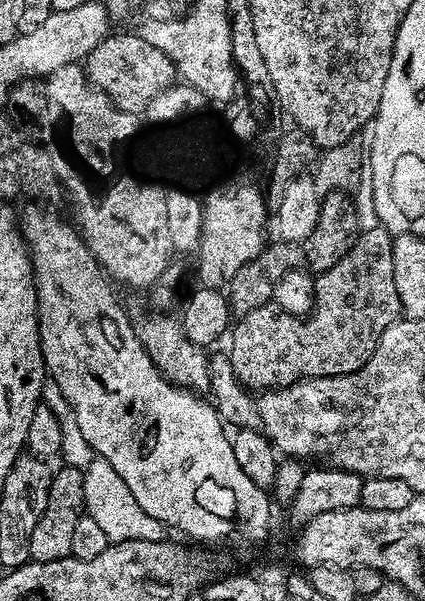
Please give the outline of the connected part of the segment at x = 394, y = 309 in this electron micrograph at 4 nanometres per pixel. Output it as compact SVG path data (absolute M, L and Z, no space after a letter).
M378 224L372 226L372 230L360 233L353 248L333 268L314 279L314 302L306 317L295 317L264 304L234 323L229 334L229 357L242 387L266 392L309 378L352 374L373 356L381 332L399 321L401 311L397 286L393 284L392 235Z

